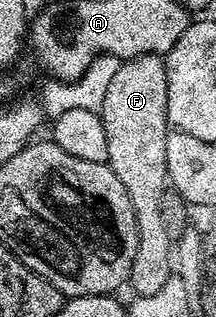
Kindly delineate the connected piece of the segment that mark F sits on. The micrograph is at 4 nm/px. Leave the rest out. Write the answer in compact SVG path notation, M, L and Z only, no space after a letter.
M142 53L139 57L132 57L126 60L123 60L121 64L118 66L118 70L112 75L112 83L108 83L108 92L104 94L104 103L102 104L100 110L100 116L102 118L102 122L104 123L104 136L108 138L108 159L106 160L106 164L109 165L110 170L116 175L116 179L120 179L120 183L124 183L124 191L128 191L128 199L132 199L132 211L136 215L136 231L138 232L138 242L136 243L136 259L132 259L132 267L130 268L130 279L128 282L129 288L134 288L133 291L137 296L147 297L148 295L156 295L156 291L160 291L160 287L164 287L164 283L168 283L168 279L172 275L172 269L170 269L170 251L172 252L172 238L168 235L168 231L166 230L166 226L164 224L164 219L160 212L160 199L167 193L168 191L168 178L166 176L166 172L168 171L168 163L166 162L166 120L168 119L168 75L166 74L166 63L165 60L157 53Z

